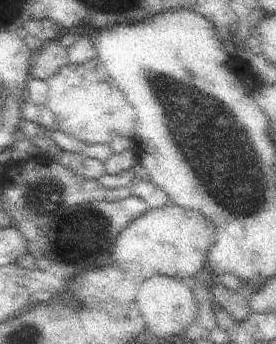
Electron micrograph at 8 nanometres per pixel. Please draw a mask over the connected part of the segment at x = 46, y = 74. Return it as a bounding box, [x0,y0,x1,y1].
[30,38,68,81]

